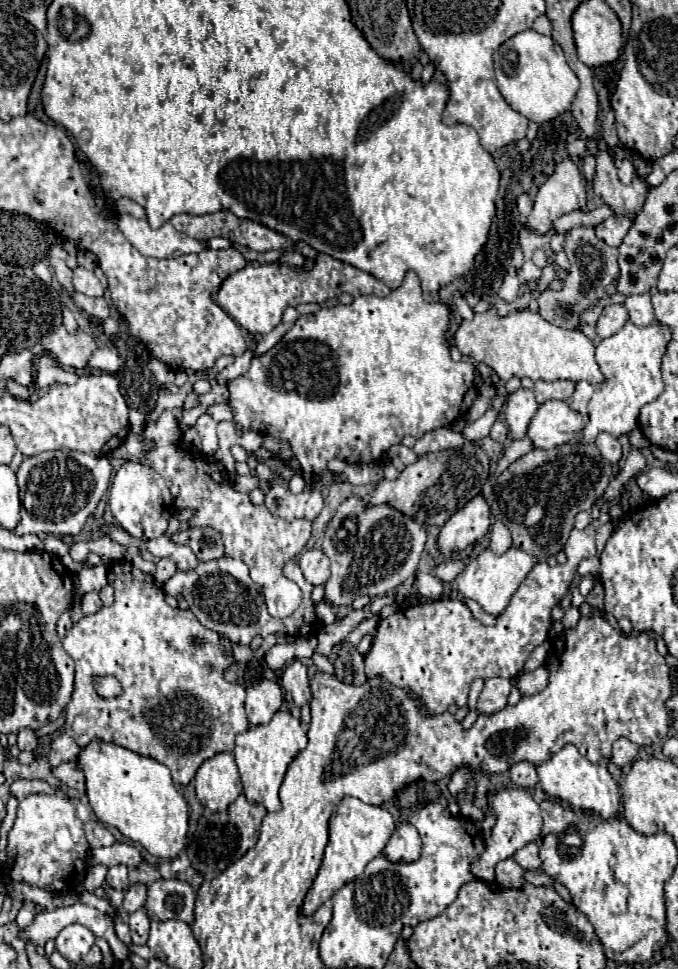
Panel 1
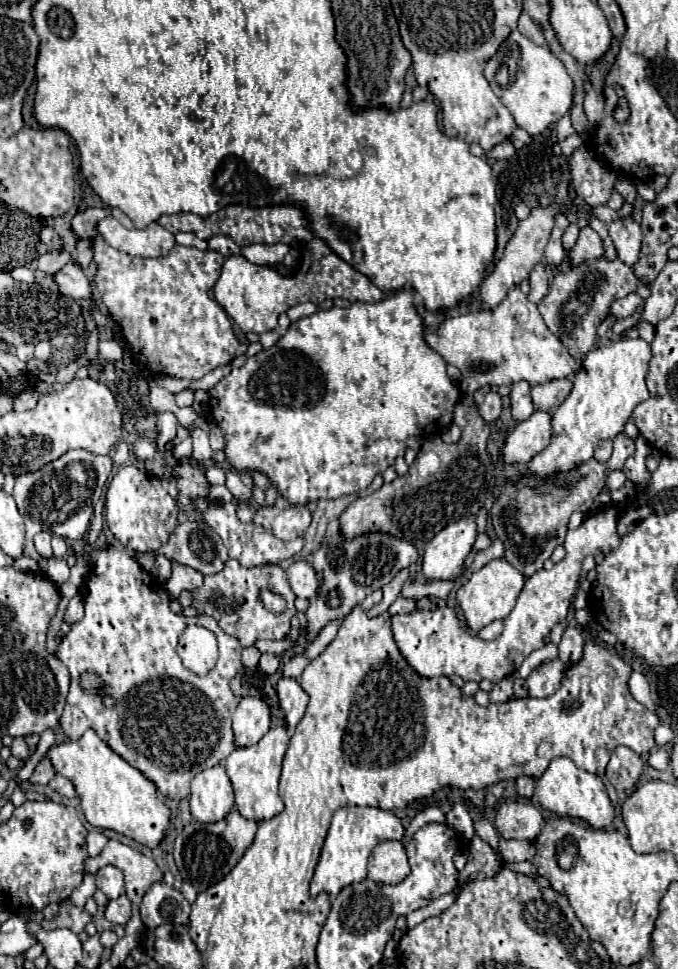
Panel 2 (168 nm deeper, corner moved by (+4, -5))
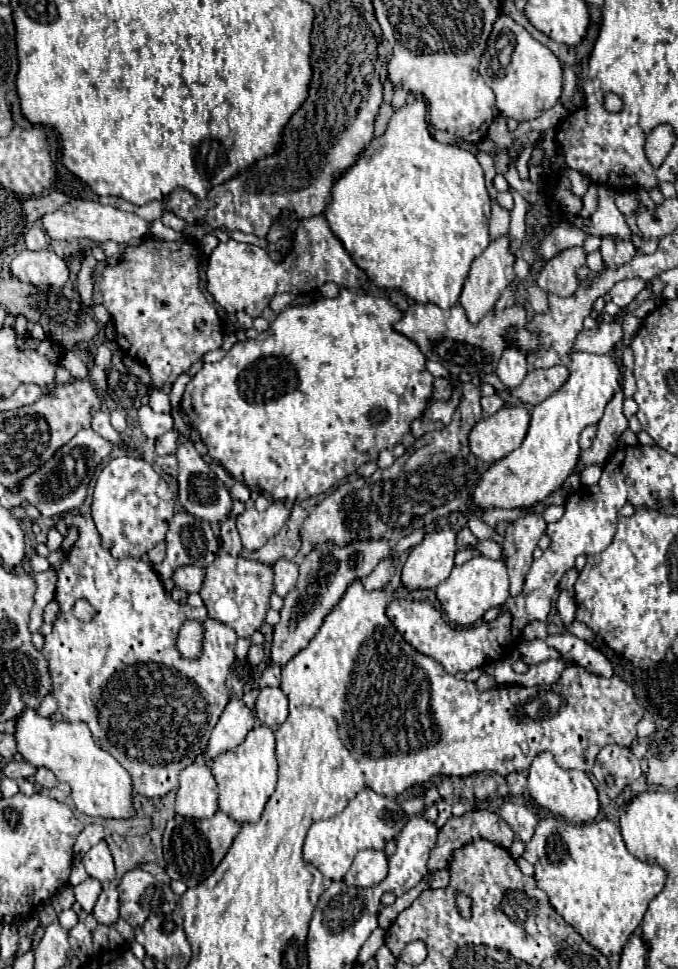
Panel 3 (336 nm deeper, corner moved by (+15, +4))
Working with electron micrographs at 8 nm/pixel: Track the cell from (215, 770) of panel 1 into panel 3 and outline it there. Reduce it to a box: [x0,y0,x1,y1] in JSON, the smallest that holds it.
[175,762,217,818]

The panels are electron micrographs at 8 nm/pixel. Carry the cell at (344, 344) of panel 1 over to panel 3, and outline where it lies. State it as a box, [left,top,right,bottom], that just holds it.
[181,290,433,500]

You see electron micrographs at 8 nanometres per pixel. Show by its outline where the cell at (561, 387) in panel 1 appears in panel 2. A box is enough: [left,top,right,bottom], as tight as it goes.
[532,379,572,413]

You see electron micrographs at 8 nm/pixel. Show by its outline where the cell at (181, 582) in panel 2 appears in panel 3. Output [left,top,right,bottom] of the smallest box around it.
[171,566,205,594]

